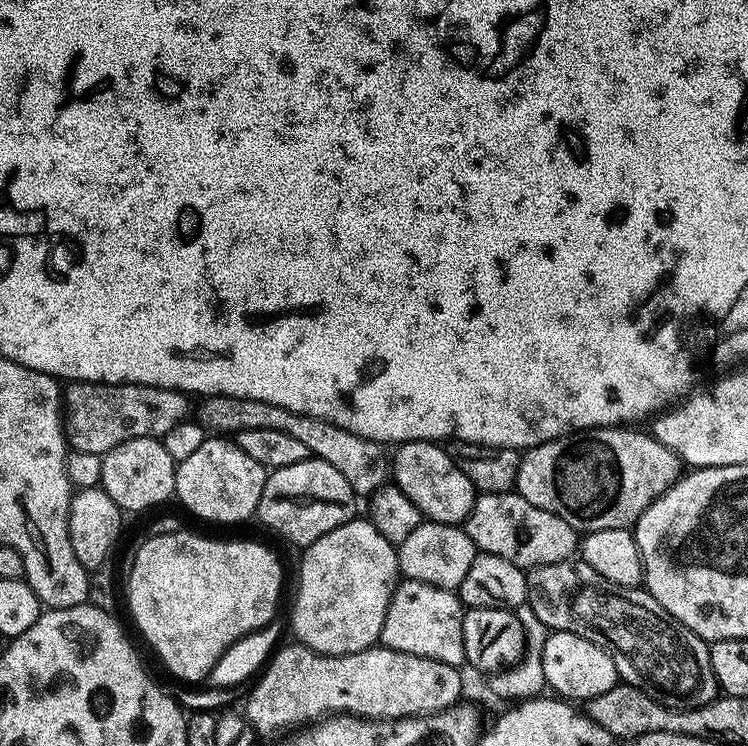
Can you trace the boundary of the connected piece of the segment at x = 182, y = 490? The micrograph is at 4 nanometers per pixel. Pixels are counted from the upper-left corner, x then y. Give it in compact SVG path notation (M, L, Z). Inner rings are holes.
M205 438L202 446L190 458L176 465L175 499L188 512L200 520L213 520L216 524L236 524L239 520L252 520L268 481L268 472L246 450L239 448L232 438Z

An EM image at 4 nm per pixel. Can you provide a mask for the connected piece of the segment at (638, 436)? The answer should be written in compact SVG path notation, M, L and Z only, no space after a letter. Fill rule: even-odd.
M628 426L589 428L577 431L575 435L565 434L556 440L548 440L545 444L527 449L520 458L515 491L519 492L522 498L526 498L526 502L558 514L558 518L566 522L582 522L582 530L590 520L602 518L602 506L610 506L622 494L622 510L614 510L614 522L608 524L613 524L616 528L631 529L638 517L659 496L670 491L682 475L679 454L673 448L667 448L663 439L656 437L655 440L644 432L632 431L636 430Z

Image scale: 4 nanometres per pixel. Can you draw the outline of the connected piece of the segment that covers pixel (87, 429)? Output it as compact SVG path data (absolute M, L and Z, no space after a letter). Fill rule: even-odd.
M72 382L62 392L62 429L69 449L103 457L123 440L143 436L164 437L185 419L185 393L149 384L90 384Z

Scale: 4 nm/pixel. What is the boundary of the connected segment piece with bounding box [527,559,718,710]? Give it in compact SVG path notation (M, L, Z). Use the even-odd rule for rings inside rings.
M575 559L563 560L557 564L543 564L540 568L531 569L527 573L528 577L528 603L527 607L532 608L532 612L548 627L552 632L576 632L582 638L586 638L590 642L594 642L594 646L602 646L610 654L610 658L614 658L614 666L616 667L617 677L623 683L634 686L638 690L642 690L650 698L654 698L654 702L661 704L663 708L674 708L677 710L685 710L688 708L701 708L712 703L718 696L718 685L714 678L714 670L710 666L710 654L708 653L709 645L698 634L694 634L682 622L678 622L678 618L674 618L674 614L670 614L666 609L658 603L658 601L646 591L643 587L623 588L622 586L614 586L614 582L606 582L606 578L602 578L602 574L598 574L598 570L592 569L589 564L577 562Z

